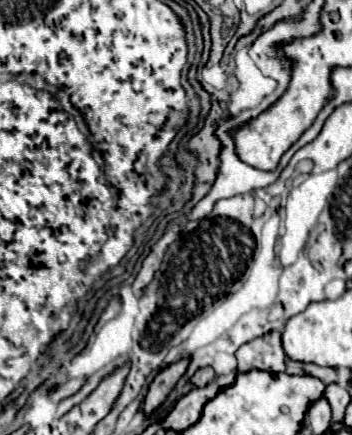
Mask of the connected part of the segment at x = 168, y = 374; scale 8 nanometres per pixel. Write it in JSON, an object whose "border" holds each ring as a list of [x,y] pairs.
{"border":[[[181,358],[181,360],[177,360],[175,364],[171,364],[169,368],[161,370],[161,372],[155,376],[155,380],[151,382],[149,392],[147,392],[147,396],[145,396],[145,402],[143,402],[143,414],[145,414],[147,418],[167,400],[169,392],[171,392],[171,390],[175,388],[175,384],[177,384],[177,380],[185,374],[187,364],[189,364],[189,360]]]}

